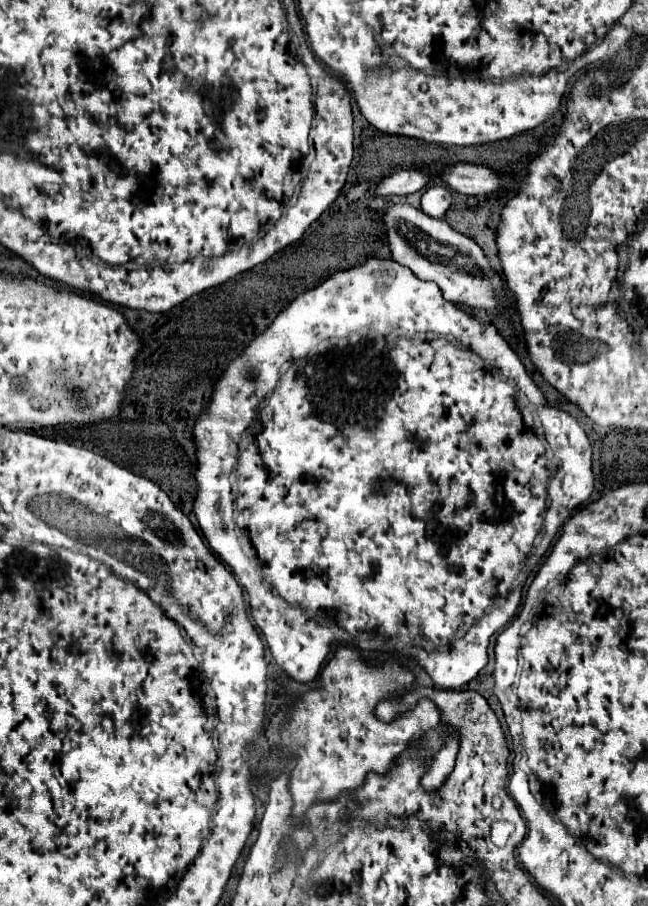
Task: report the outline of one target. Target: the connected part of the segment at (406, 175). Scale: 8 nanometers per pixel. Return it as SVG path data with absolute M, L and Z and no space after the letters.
M394 171L392 175L384 177L378 187L376 195L388 197L388 195L410 195L420 191L424 185L428 185L430 177L422 171Z

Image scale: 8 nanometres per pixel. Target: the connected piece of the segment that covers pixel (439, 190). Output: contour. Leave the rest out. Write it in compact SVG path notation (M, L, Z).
M434 185L422 195L422 211L428 217L442 219L446 215L446 211L450 209L450 205L452 205L452 195L442 185Z

